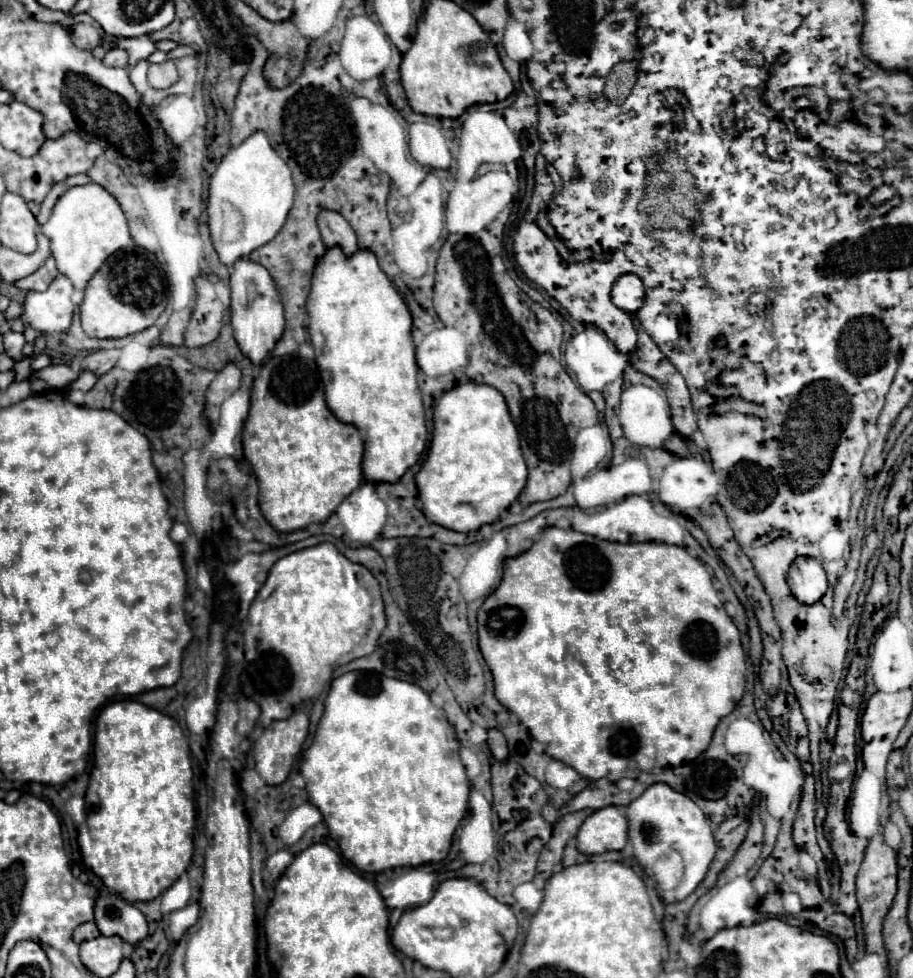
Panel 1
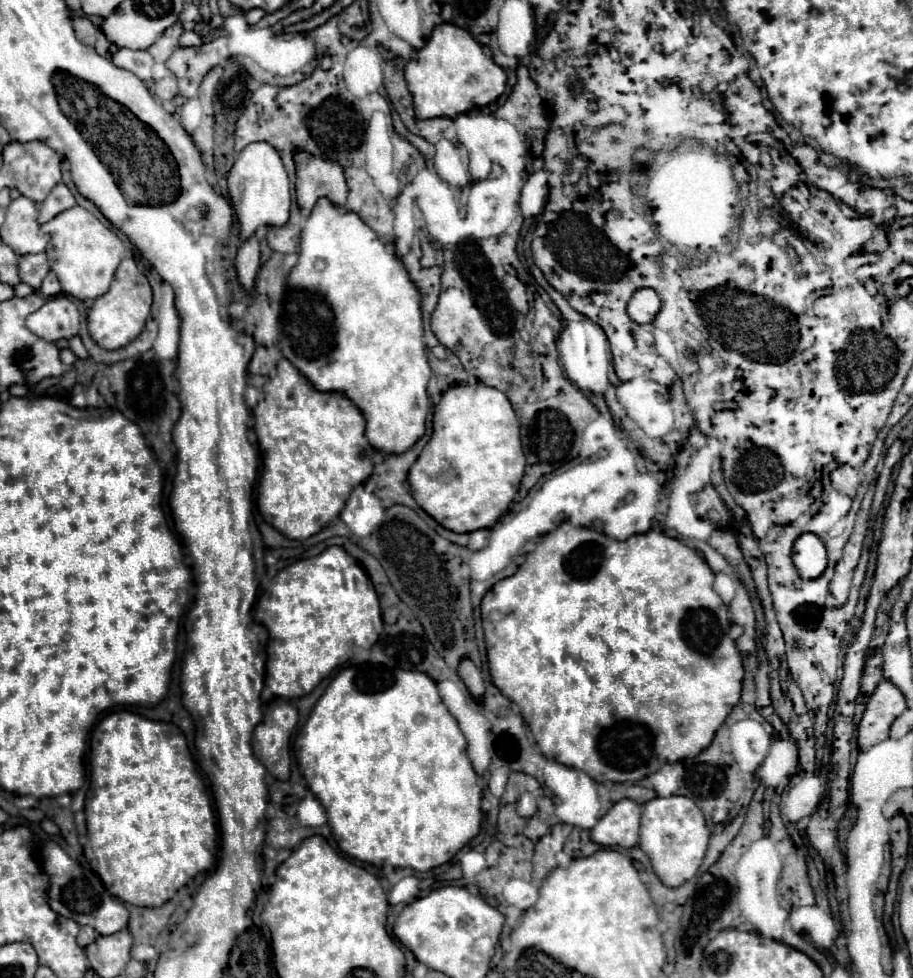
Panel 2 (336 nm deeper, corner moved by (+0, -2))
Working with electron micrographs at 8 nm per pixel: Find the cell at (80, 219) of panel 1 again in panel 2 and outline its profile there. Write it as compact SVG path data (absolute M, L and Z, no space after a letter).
M73 206L63 214L57 214L51 222L43 224L41 230L49 234L45 248L51 270L57 274L61 290L77 300L97 300L109 290L113 274L125 256L123 240L91 212L81 206Z

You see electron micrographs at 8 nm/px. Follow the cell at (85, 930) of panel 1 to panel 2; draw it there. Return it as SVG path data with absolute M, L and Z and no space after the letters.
M81 926L79 936L77 936L77 944L79 944L81 948L85 948L85 946L89 946L89 944L95 940L95 936L97 936L97 932L95 932L91 926Z

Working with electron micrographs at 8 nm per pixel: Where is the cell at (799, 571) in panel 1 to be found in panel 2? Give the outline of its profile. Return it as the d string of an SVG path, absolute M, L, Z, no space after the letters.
M805 532L793 544L793 564L801 578L811 580L825 572L827 568L827 554L825 544L817 534Z

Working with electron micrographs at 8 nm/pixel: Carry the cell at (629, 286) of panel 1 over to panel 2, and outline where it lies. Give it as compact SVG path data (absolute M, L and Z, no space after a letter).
M641 288L637 290L627 306L627 314L637 322L637 324L649 324L657 316L661 308L661 300L655 290L651 288Z

